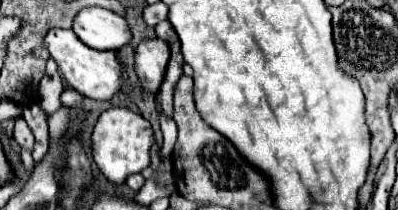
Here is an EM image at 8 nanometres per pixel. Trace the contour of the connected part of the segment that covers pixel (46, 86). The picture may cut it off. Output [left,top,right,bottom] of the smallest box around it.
[40,60,64,112]

